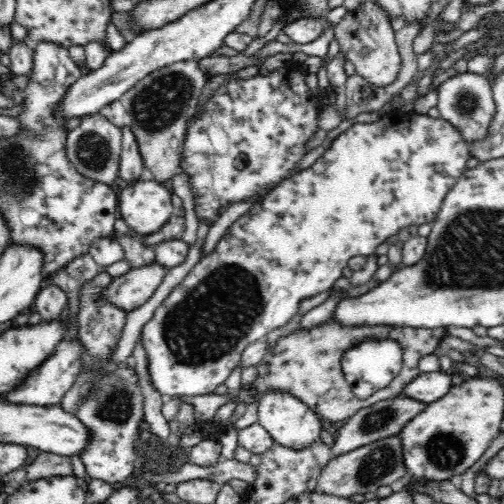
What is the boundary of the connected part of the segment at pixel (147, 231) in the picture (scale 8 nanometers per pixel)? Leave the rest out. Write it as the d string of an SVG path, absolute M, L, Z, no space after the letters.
M146 176L128 186L118 200L121 218L134 236L150 236L170 220L173 212L172 194Z

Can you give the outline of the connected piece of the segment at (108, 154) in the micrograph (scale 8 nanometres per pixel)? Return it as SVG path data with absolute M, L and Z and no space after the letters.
M98 112L88 118L83 118L81 126L70 131L67 141L67 156L80 175L94 182L102 183L102 185L111 186L119 178L122 140L123 130Z

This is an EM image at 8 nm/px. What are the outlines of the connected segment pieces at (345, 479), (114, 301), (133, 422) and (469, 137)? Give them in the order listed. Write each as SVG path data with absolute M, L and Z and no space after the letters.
M399 436L378 440L374 444L335 456L320 473L313 492L338 498L352 498L356 494L375 492L380 486L388 486L400 480L407 470L402 456L402 443Z
M158 262L153 266L130 269L125 274L114 277L99 292L99 298L122 312L132 312L148 302L166 273L167 270L160 267Z
M116 364L114 370L96 382L95 392L97 396L84 399L77 414L90 431L90 444L80 457L91 480L119 487L130 478L137 457L134 442L137 443L139 440L138 425L144 418L144 398L141 396L139 378L127 364Z
M468 71L456 73L438 84L435 91L440 118L454 124L467 142L471 144L474 140L480 140L488 134L490 122L496 114L496 106L493 101L492 87L482 75Z

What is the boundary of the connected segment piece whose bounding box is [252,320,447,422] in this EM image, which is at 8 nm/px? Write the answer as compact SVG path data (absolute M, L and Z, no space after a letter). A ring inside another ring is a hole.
M335 320L316 326L309 331L300 329L295 333L280 339L256 364L258 375L252 382L257 398L280 391L298 398L310 406L320 416L332 422L352 418L361 408L370 406L380 400L402 396L405 387L421 372L418 360L426 354L432 354L434 348L440 344L446 334L446 328L410 328L402 326L340 326ZM367 339L393 339L402 345L402 370L387 388L378 390L369 398L360 399L350 387L341 369L342 355L351 347L357 346Z

